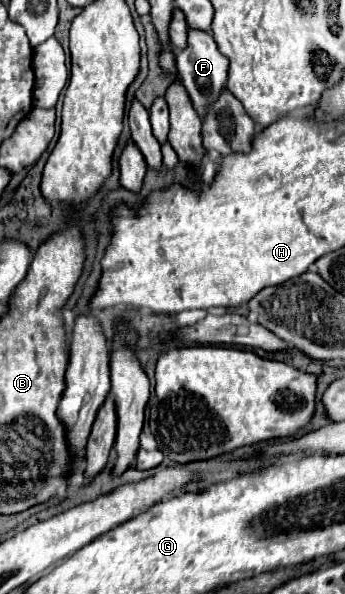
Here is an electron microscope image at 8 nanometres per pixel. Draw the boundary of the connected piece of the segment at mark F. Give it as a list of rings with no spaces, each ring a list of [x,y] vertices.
[[[187,29],[187,47],[183,51],[179,51],[177,55],[177,71],[181,77],[181,83],[185,85],[199,117],[205,117],[207,113],[207,105],[219,95],[219,89],[225,87],[227,81],[227,57],[223,57],[217,49],[217,43],[211,35],[211,31],[201,31],[201,29]]]

